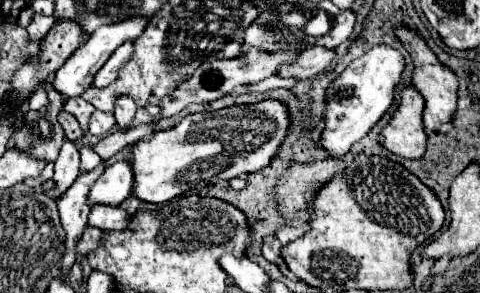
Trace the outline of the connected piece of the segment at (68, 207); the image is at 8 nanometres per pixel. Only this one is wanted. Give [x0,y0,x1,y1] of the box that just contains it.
[58,162,104,270]

